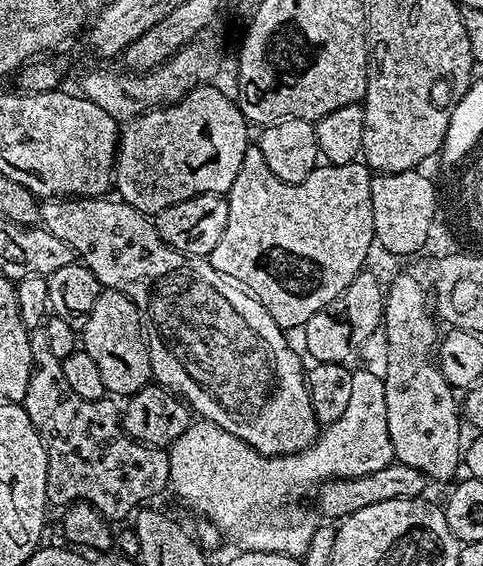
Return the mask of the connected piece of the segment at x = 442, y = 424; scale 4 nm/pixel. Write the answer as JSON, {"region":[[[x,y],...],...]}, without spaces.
{"region":[[[398,275],[392,287],[387,287],[384,299],[382,329],[389,354],[383,378],[386,424],[397,463],[417,469],[425,479],[451,483],[457,477],[456,469],[462,466],[460,418],[456,415],[453,387],[440,375],[437,363],[428,362],[428,353],[433,353],[438,342],[438,322],[426,303],[425,289],[413,275],[412,278]]]}

